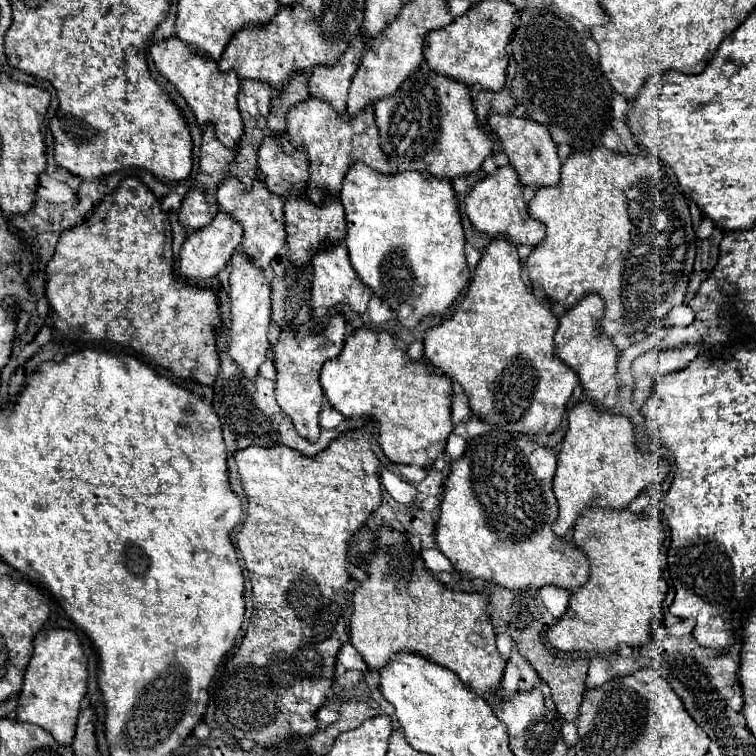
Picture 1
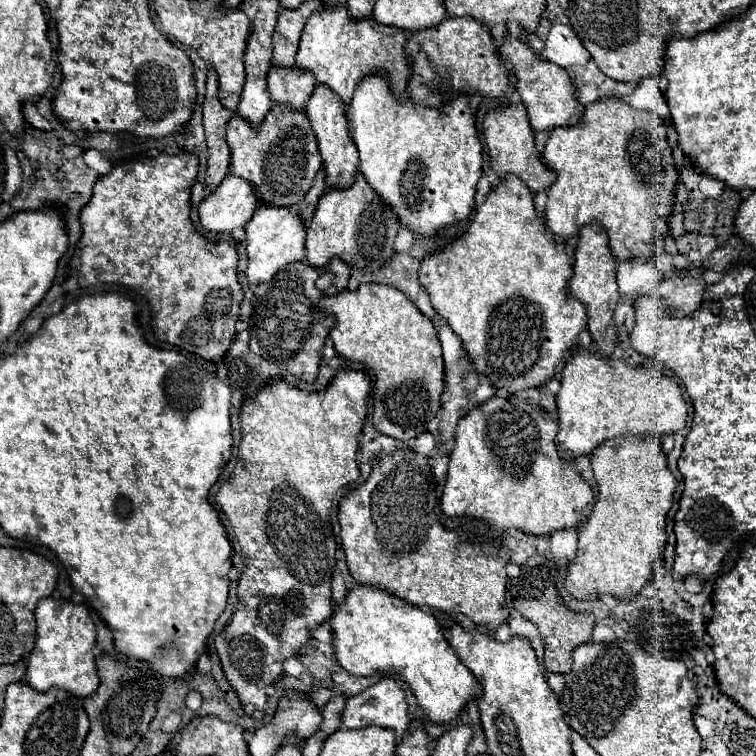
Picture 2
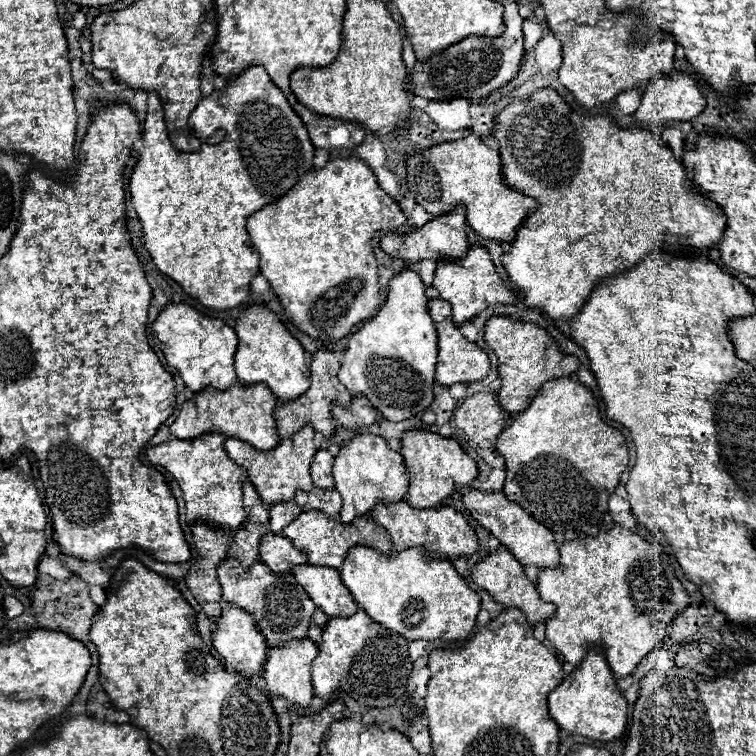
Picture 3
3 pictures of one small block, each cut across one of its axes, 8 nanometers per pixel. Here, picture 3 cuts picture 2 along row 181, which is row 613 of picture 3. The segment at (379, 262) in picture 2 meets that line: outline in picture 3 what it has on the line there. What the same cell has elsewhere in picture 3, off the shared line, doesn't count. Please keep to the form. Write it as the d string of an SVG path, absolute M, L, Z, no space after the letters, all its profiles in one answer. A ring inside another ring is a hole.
M362 610L348 618L332 618L326 624L320 654L312 664L314 696L330 698L336 692L346 692L362 708L388 708L404 696L412 660L406 652L406 640L382 626L376 626Z

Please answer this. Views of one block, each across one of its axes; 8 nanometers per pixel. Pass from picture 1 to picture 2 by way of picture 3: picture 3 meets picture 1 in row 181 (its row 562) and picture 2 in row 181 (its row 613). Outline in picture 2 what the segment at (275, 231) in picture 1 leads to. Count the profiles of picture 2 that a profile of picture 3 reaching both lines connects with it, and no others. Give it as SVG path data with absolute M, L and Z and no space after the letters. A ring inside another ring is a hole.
M270 110L258 130L236 116L226 126L226 142L232 152L230 174L248 180L254 186L258 200L270 206L300 204L322 166L306 114Z

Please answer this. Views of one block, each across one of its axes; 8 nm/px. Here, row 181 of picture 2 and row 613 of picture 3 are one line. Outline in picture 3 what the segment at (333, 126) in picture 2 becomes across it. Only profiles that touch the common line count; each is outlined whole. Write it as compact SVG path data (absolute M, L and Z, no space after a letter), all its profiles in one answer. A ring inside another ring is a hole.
M296 566L292 574L298 584L310 594L314 604L328 616L348 618L358 610L352 594L342 584L336 570L324 570L324 566Z

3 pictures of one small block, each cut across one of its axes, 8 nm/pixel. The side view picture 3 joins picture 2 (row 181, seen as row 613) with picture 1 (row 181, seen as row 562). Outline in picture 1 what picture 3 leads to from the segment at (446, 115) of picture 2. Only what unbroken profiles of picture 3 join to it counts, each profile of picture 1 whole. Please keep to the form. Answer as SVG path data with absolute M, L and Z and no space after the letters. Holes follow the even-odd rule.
M354 162L348 168L342 188L340 202L346 210L346 248L358 276L366 286L372 288L398 316L404 328L414 328L424 316L440 314L452 306L460 290L470 280L470 270L464 256L464 230L458 200L448 178L424 176L420 172L396 172L380 174L364 162Z

